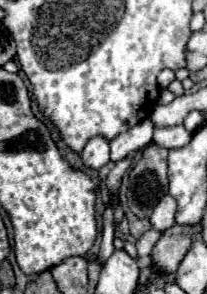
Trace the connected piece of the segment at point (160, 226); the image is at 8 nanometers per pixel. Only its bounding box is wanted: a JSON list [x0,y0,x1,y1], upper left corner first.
[150,195,176,231]

